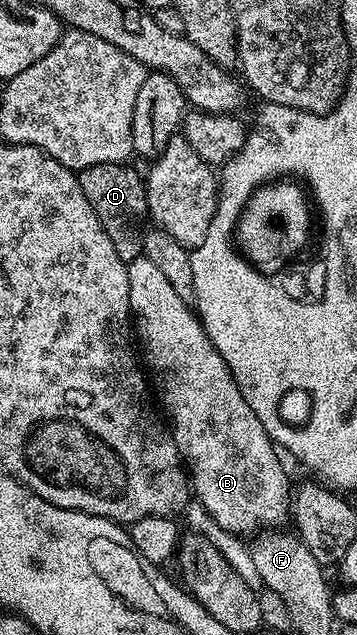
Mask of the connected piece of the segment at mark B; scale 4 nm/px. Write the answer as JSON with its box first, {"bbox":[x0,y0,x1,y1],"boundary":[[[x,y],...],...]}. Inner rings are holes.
{"bbox":[127,256,293,534],"boundary":[[[139,256],[127,265],[127,277],[137,344],[145,364],[147,359],[149,372],[151,367],[153,388],[161,404],[163,399],[162,407],[171,411],[170,423],[173,425],[175,445],[179,447],[179,455],[185,461],[194,499],[211,515],[214,527],[224,532],[255,534],[264,526],[283,526],[281,524],[288,523],[289,497],[293,492],[293,484],[287,481],[287,472],[279,461],[277,445],[261,426],[257,414],[249,410],[245,398],[241,398],[241,390],[229,366],[225,366],[221,354],[217,354],[213,342],[205,334],[196,309],[179,297],[177,290],[173,290],[173,285],[169,283],[169,278],[165,278],[163,271],[149,262],[147,256]]]}

